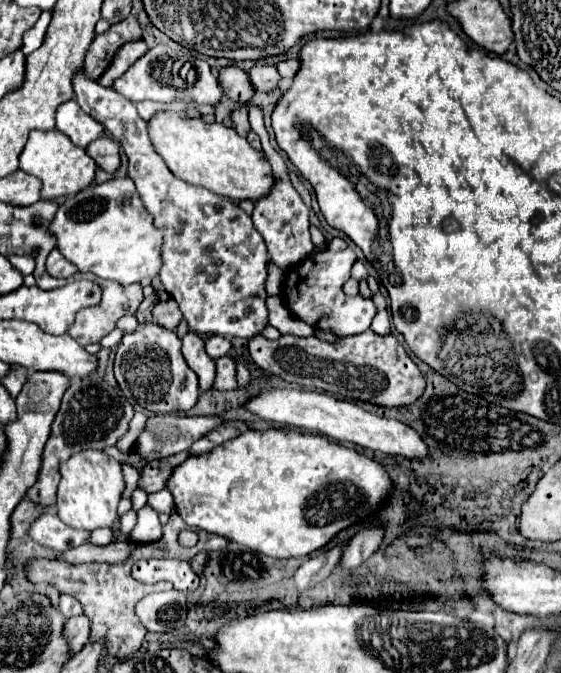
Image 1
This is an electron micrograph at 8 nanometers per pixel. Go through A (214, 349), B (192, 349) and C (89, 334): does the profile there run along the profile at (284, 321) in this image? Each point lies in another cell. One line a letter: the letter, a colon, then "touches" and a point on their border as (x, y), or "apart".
A: apart
B: apart
C: apart

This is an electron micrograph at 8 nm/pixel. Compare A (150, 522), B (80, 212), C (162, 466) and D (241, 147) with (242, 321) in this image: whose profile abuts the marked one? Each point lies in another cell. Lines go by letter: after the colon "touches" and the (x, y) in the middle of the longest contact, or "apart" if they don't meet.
A: apart
B: touches (152, 220)
C: apart
D: touches (179, 177)

